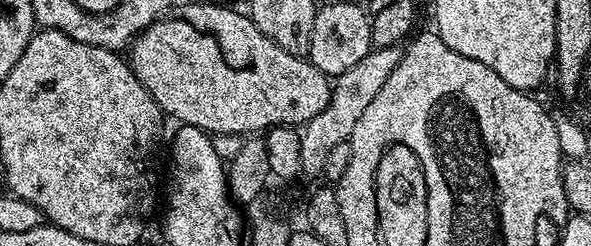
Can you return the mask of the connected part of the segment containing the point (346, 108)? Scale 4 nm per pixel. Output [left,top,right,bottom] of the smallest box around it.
[299,45,403,177]

